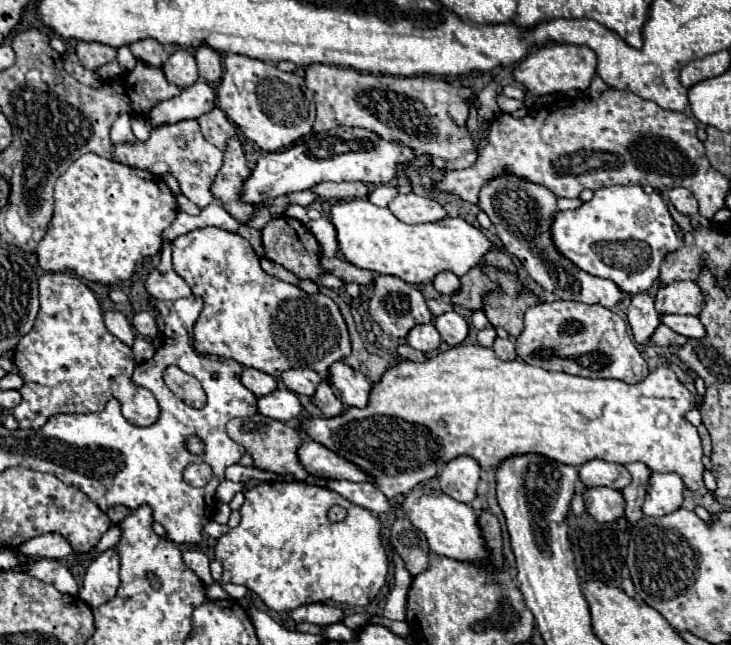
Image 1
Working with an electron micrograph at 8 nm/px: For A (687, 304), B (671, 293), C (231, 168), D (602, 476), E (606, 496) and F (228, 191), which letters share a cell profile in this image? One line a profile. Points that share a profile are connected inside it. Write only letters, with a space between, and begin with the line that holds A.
A B
C F
D
E

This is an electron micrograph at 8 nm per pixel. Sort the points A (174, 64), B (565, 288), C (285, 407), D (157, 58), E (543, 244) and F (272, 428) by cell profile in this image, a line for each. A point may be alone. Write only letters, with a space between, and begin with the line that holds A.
A
B E
C
D
F

